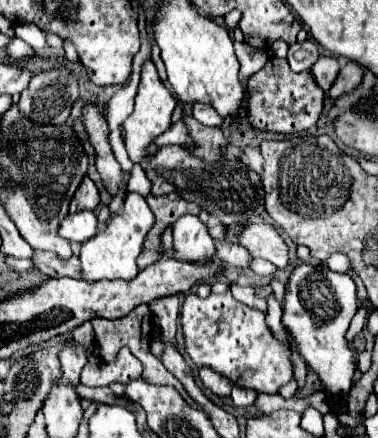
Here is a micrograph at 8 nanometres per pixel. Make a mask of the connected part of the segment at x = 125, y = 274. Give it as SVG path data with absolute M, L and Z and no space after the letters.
M126 193L122 211L110 219L104 231L100 231L94 239L84 243L82 253L80 253L80 279L84 281L102 281L102 279L132 281L138 275L136 257L142 253L144 237L152 225L154 225L154 213L148 207L146 199L138 193Z

